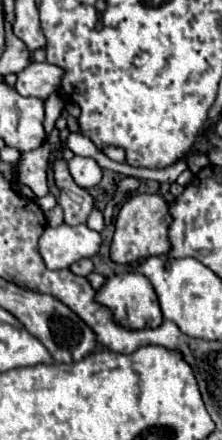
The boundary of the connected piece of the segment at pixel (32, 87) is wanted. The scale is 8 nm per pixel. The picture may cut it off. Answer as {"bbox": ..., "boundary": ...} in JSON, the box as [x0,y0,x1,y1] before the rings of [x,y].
{"bbox":[16,61,64,99],"boundary":[[[32,61],[24,71],[18,73],[18,81],[16,81],[16,91],[24,97],[32,95],[38,99],[48,99],[52,93],[56,93],[60,89],[60,79],[64,77],[64,71],[60,71],[60,67],[44,61]]]}

